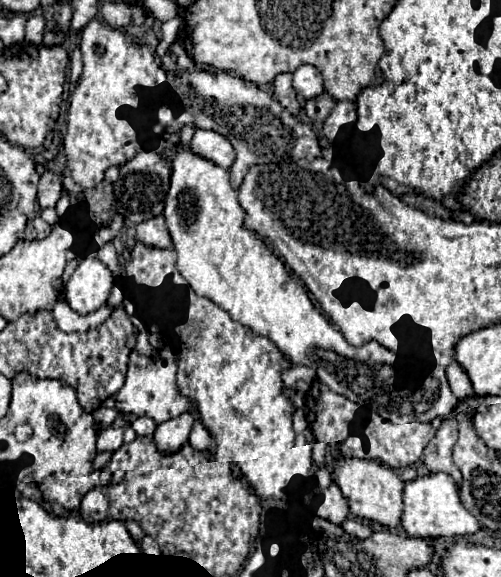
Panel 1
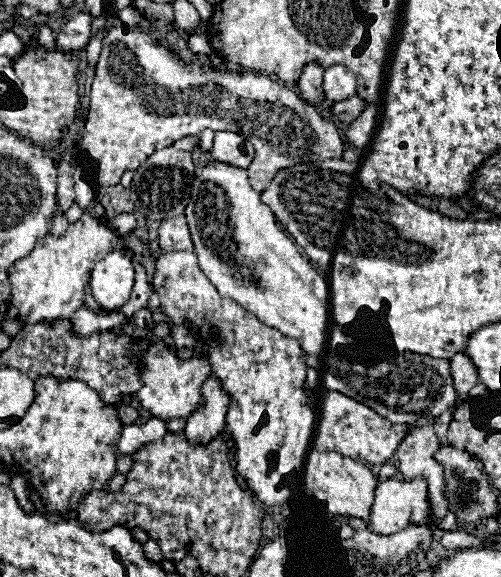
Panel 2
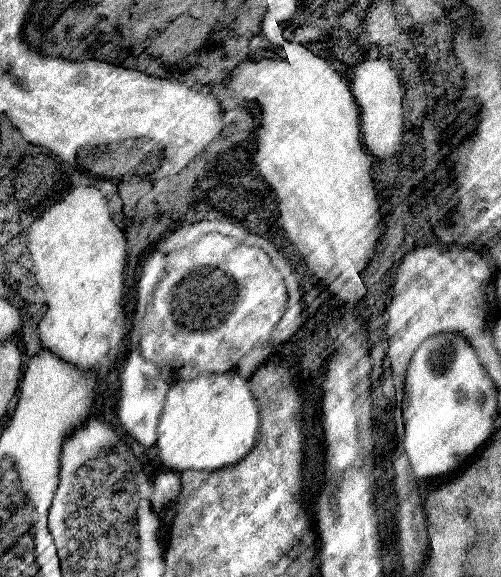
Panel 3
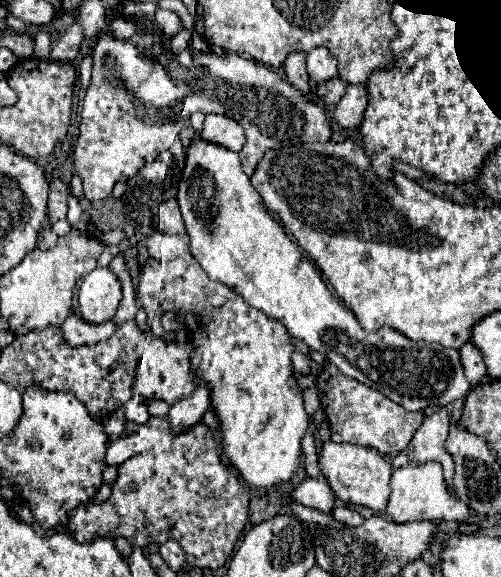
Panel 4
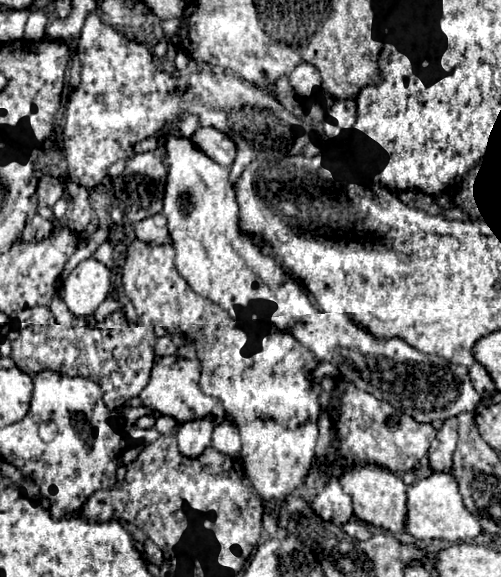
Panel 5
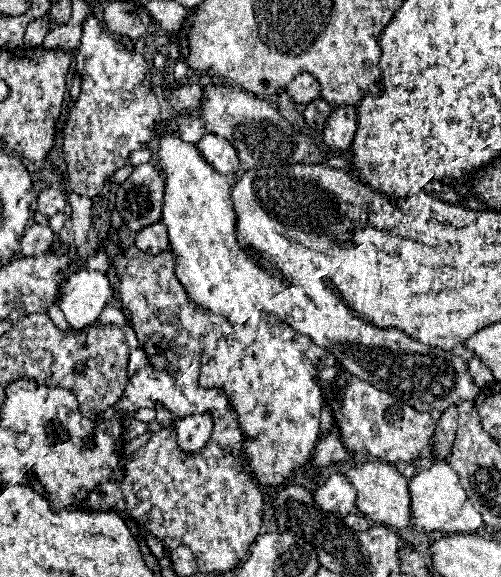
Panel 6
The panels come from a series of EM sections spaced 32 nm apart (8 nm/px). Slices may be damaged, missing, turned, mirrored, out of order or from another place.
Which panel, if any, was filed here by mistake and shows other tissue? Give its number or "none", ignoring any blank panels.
3

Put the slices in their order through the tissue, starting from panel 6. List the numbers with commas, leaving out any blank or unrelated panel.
6, 5, 1, 4, 2

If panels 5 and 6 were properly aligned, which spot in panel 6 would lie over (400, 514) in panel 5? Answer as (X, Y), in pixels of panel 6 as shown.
(401, 505)

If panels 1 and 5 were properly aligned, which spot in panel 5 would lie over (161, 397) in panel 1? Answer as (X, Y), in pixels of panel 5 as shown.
(184, 395)

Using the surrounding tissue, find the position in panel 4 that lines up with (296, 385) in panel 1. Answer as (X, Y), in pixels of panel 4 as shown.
(308, 368)

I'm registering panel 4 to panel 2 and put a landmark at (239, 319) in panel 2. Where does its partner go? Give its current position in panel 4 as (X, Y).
(226, 301)

